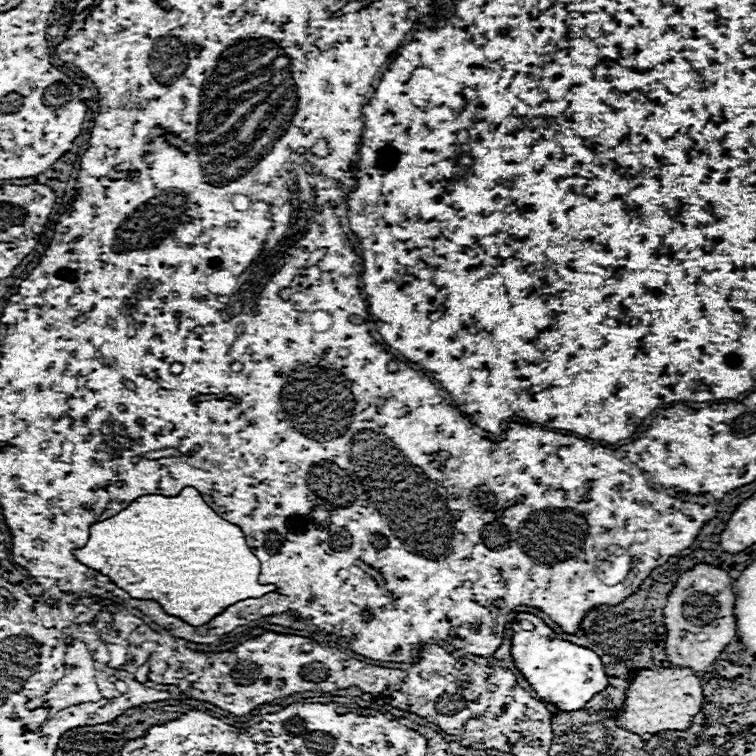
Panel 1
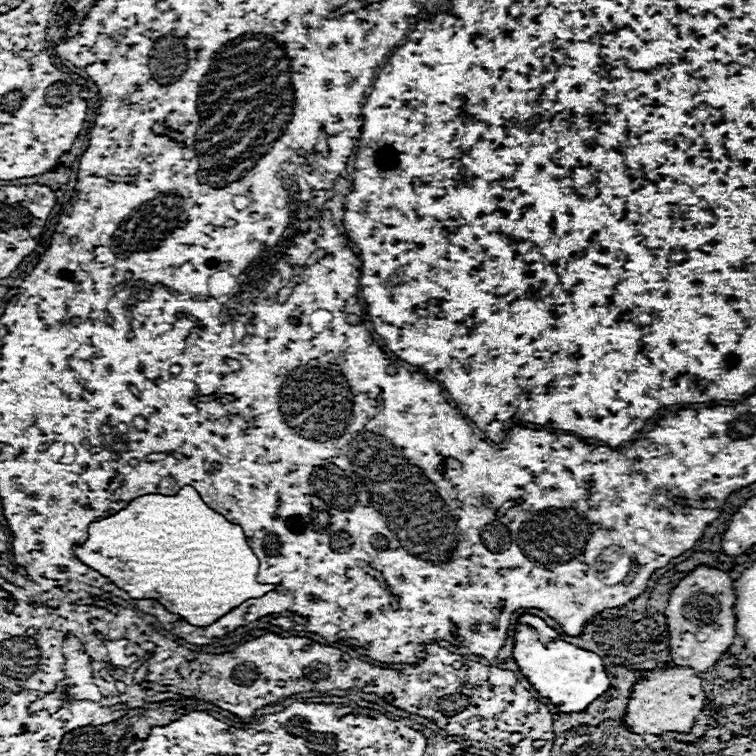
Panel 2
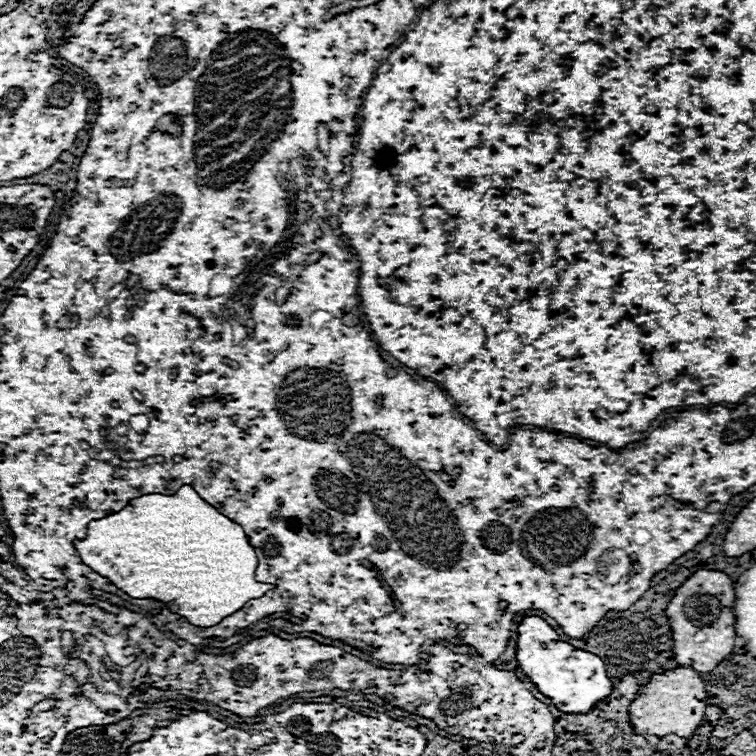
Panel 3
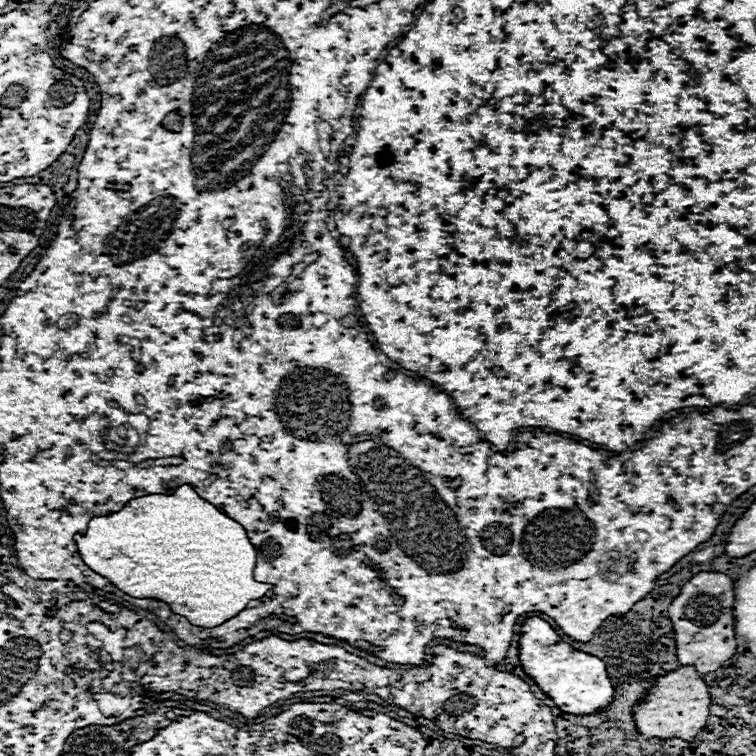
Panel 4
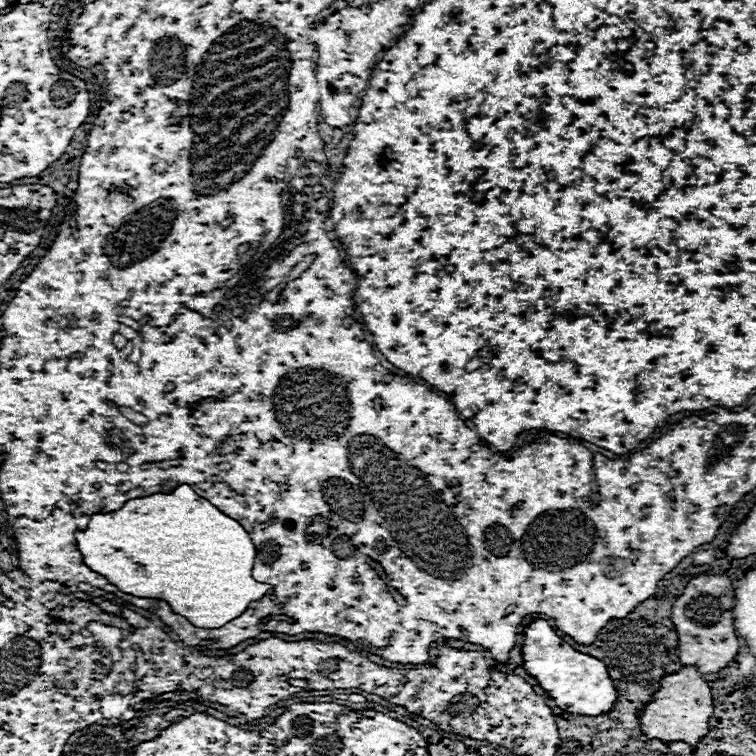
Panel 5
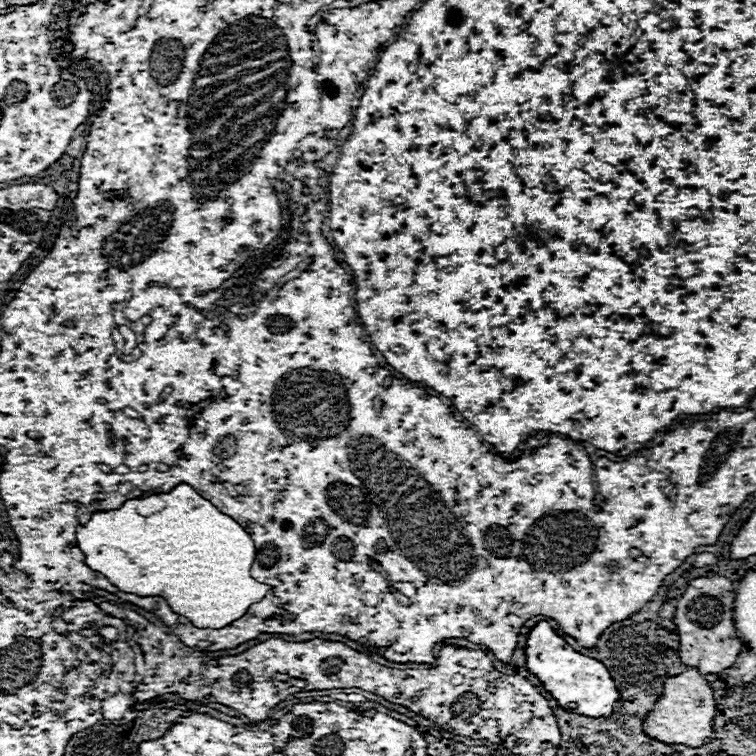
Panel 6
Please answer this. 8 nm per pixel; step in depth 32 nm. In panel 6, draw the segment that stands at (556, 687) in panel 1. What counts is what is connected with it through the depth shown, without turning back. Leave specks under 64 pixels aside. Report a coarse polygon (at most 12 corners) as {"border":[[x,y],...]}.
{"border":[[544,620],[528,630],[528,672],[560,708],[610,716],[620,694],[600,660]]}

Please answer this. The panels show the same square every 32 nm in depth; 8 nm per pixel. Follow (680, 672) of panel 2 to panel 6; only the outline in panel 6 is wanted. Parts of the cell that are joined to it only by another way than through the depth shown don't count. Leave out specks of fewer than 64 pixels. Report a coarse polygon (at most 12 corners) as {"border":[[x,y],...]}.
{"border":[[696,668],[670,676],[644,734],[698,748],[716,702]]}

